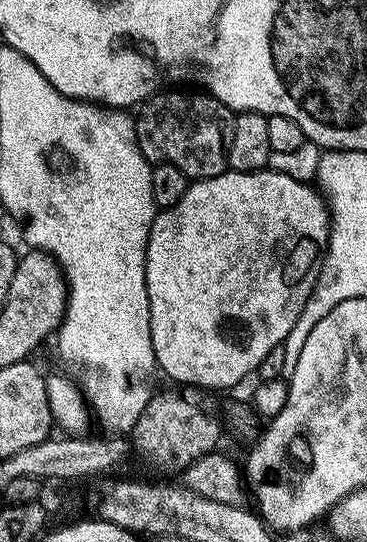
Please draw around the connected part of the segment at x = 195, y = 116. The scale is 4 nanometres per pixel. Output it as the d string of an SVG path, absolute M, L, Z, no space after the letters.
M162 89L149 96L136 112L137 143L150 164L170 163L193 181L210 179L227 170L227 144L233 131L233 117L234 112L223 106L215 96L200 89Z

